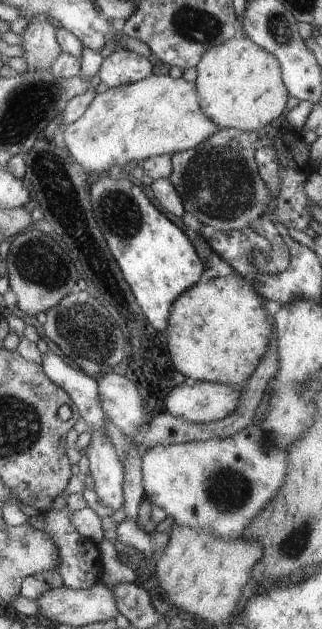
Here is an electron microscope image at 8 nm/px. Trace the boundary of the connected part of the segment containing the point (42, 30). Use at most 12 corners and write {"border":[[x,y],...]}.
{"border":[[32,18],[21,33],[30,70],[61,55],[53,21]]}

